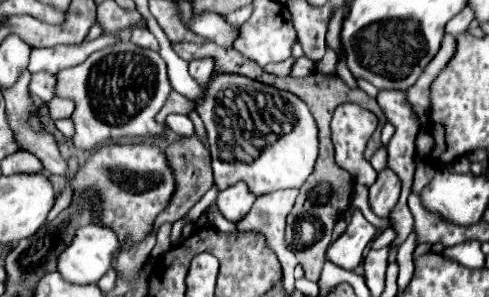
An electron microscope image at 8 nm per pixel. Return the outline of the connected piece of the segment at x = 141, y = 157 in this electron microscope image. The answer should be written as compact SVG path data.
M102 145L92 153L84 169L76 173L72 187L74 191L92 189L102 199L98 219L116 231L124 247L128 235L132 241L140 241L150 233L156 215L174 193L174 177L164 153L154 145Z

